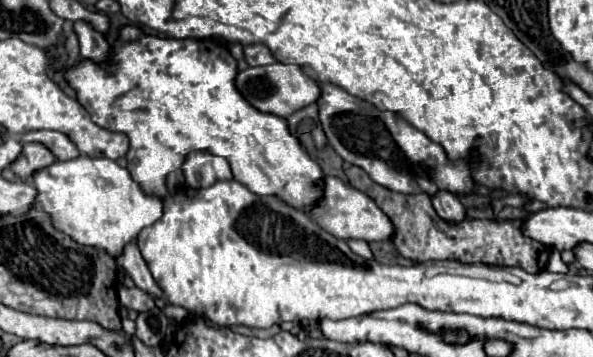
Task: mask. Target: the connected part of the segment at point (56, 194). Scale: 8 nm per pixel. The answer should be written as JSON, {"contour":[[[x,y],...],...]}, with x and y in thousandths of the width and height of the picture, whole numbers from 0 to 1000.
{"contour":[[[143,431],[123,448],[93,448],[86,465],[59,476],[52,493],[52,515],[62,527],[59,566],[86,605],[86,622],[96,644],[123,661],[133,683],[150,683],[164,695],[177,695],[187,717],[204,711],[204,695],[231,667],[231,650],[258,616],[272,611],[272,555],[248,549],[238,521],[221,499],[214,471],[204,471],[194,448],[184,443],[150,443]]]}

